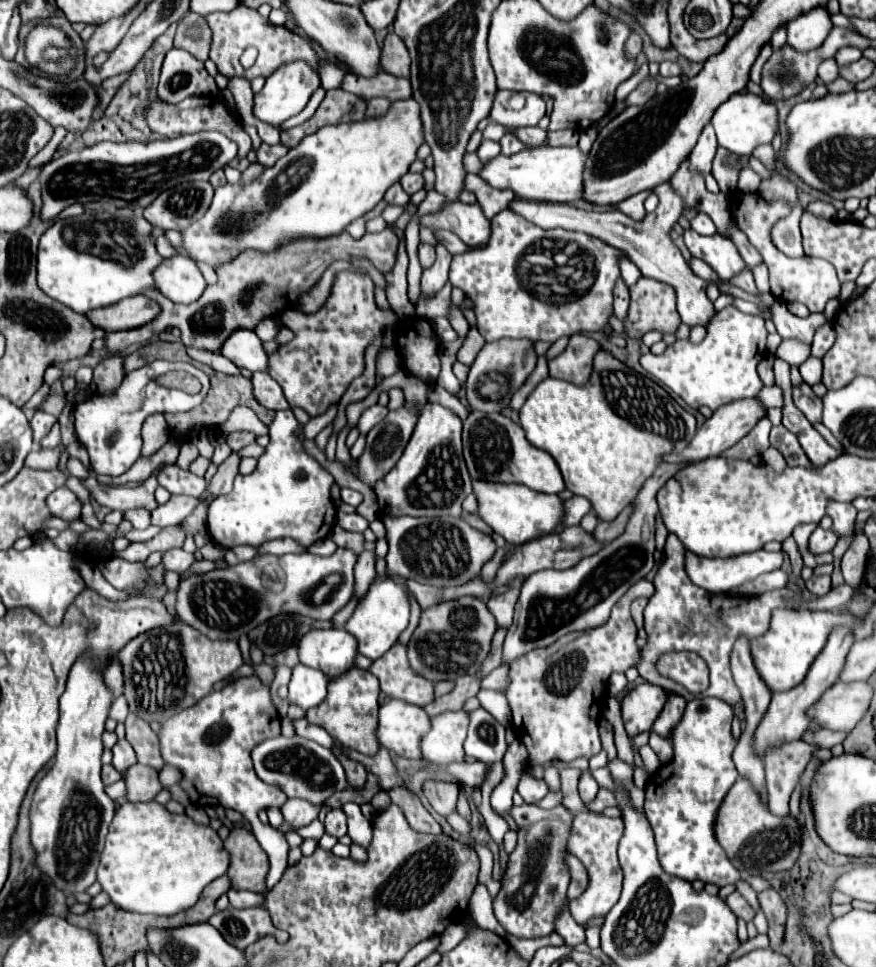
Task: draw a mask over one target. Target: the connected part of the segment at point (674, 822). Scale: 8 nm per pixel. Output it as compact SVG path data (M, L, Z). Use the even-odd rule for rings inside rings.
M719 698L691 700L685 708L685 716L681 718L681 724L677 724L677 732L673 732L675 754L671 764L665 764L661 766L661 770L651 774L645 786L645 814L653 824L659 862L669 874L689 882L703 880L703 882L713 882L717 886L725 886L741 880L741 872L731 864L727 852L723 850L723 846L715 836L715 820L717 820L719 806L723 804L723 798L727 796L729 788L735 784L739 776L731 761L733 750L737 746L737 738L733 738L731 734L731 712L733 708Z

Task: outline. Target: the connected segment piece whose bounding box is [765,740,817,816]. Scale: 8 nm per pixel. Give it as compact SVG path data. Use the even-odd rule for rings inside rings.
M807 742L785 744L777 752L769 752L765 760L767 774L767 792L769 792L769 810L773 814L789 814L789 796L797 786L797 776L805 770L809 760L817 752L817 746Z

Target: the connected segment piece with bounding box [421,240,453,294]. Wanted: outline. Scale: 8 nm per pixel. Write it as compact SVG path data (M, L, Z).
M437 240L437 260L431 268L423 270L423 276L421 276L421 292L425 294L435 294L439 292L445 282L447 282L447 272L449 272L449 264L451 264L451 258L449 252L443 248L443 244Z

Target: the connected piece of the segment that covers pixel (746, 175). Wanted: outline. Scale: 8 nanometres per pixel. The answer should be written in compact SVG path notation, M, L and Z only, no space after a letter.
M747 166L747 168L741 170L739 182L737 182L737 188L739 188L741 192L757 192L759 184L761 184L761 178L753 172L753 168Z

